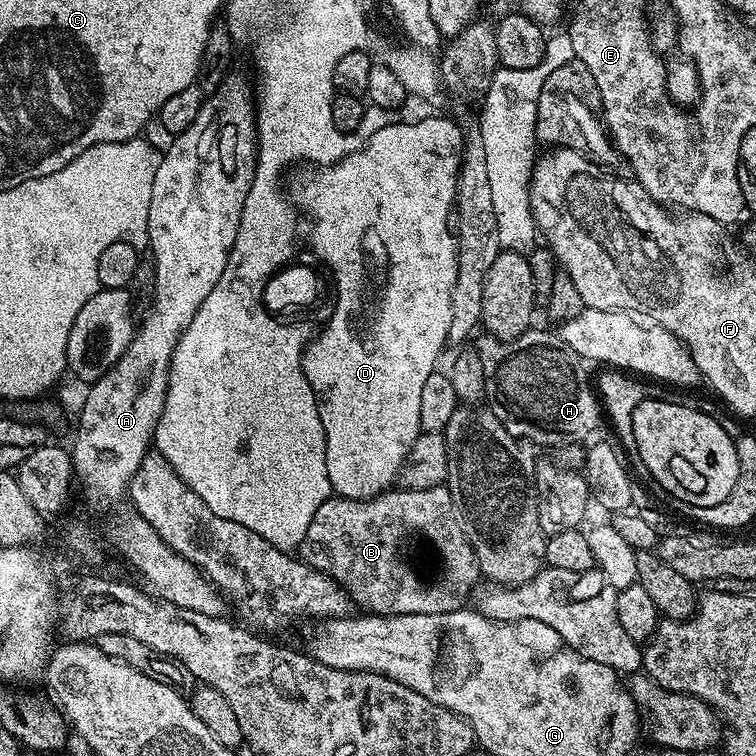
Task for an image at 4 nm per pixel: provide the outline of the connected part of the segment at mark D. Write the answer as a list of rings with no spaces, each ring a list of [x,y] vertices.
[[[428,116],[425,120],[414,121],[413,124],[388,124],[385,128],[378,129],[365,142],[364,148],[357,147],[341,160],[321,167],[316,170],[320,172],[312,172],[300,180],[299,207],[303,211],[305,208],[309,218],[316,223],[316,229],[312,232],[312,252],[322,263],[328,264],[329,270],[336,275],[336,312],[328,319],[327,324],[319,329],[320,333],[317,336],[315,333],[314,338],[309,339],[308,347],[304,350],[304,373],[314,390],[320,421],[324,427],[326,474],[332,483],[333,493],[339,499],[370,500],[381,492],[389,491],[399,477],[406,454],[410,454],[414,442],[420,437],[422,385],[432,372],[437,371],[436,359],[439,358],[440,351],[446,348],[450,334],[450,294],[454,294],[454,282],[458,274],[456,237],[450,227],[450,221],[456,207],[456,187],[460,163],[464,157],[465,135],[465,131],[461,131],[448,116]]]

